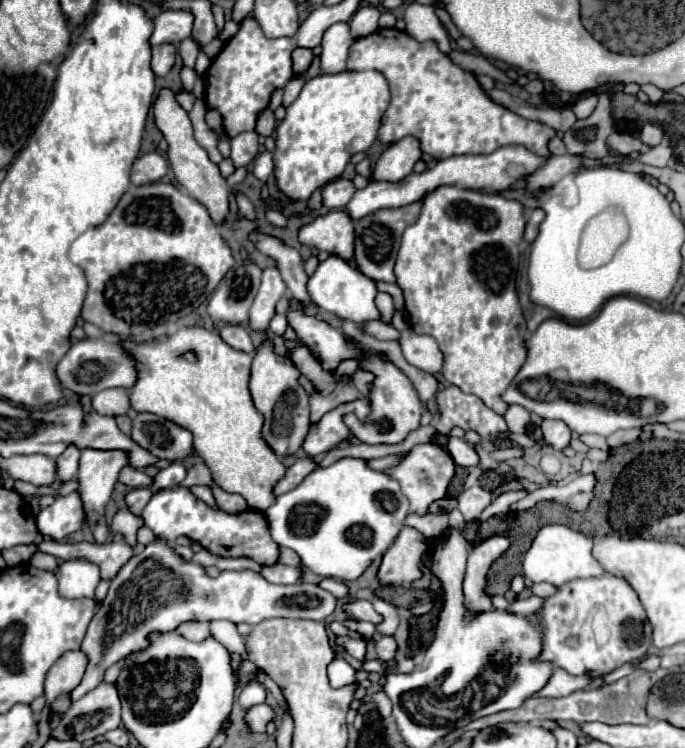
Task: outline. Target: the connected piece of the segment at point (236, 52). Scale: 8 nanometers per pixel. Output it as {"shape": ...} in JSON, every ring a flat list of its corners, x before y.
{"shape":[[253,17,241,21,237,35,233,35,221,53,211,59,209,69,203,73,207,81,205,105,211,111,217,111,223,119,223,131,227,137,235,137,245,131,255,131,259,113,269,105,269,97,275,89,285,87,293,77,291,71,291,53,295,49,295,39,267,39,255,23]]}

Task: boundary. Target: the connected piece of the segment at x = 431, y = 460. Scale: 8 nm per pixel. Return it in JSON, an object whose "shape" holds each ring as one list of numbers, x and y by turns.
{"shape":[[425,443,425,445,413,447,413,449,405,455,405,459,403,459,397,467,387,469,387,473,389,473,393,479,399,481,401,491,403,491,403,493,407,495,407,499,411,501,411,511,423,515,423,513,427,513,429,503,433,503,433,501,437,501,437,499,441,499,441,497,445,495,447,485,449,485,451,477,455,475,455,463,453,463,451,455,449,455,443,447,439,447,439,445,435,445,435,443]]}

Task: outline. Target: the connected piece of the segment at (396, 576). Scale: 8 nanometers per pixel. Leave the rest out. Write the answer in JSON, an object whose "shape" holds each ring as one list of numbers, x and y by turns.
{"shape":[[405,525,393,545,383,553,377,569,377,579,383,585,411,585,423,577,421,565,427,549,427,539,415,527]]}

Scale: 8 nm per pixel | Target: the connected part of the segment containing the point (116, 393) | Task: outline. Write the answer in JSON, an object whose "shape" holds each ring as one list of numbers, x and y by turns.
{"shape":[[105,389,91,399,91,405,99,415,111,415,111,417,127,415,127,411,131,407,129,391,125,391,125,389]]}

